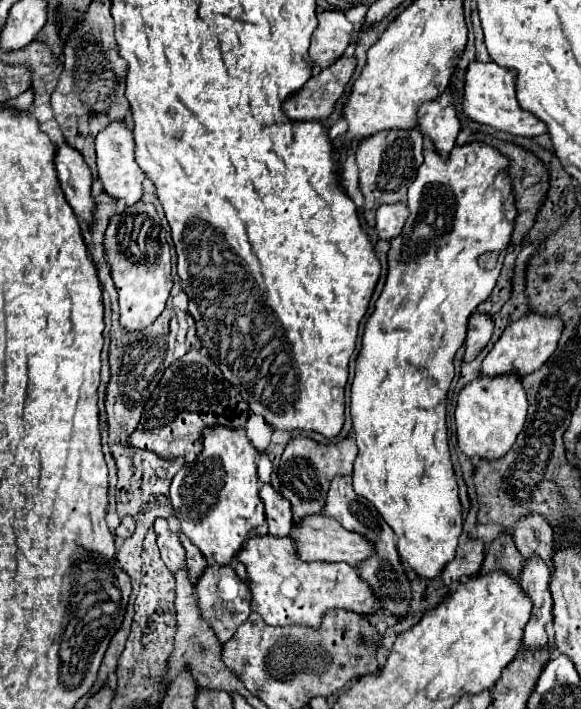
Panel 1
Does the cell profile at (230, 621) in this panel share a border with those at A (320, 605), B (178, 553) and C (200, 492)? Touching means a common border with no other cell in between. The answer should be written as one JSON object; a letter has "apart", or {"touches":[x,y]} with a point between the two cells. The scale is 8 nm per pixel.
{"A":{"touches":[250,595]},"B":"apart","C":{"touches":[217,563]}}

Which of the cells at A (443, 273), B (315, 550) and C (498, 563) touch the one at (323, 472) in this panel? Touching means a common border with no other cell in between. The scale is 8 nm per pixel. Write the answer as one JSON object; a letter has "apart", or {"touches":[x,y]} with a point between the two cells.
{"A":{"touches":[356,454]},"B":{"touches":[307,515]},"C":"apart"}

